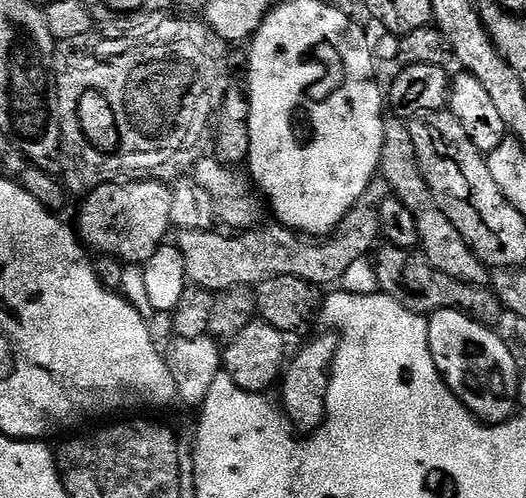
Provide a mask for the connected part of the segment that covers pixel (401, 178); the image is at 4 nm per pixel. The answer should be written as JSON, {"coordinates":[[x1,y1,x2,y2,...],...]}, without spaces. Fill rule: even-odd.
{"coordinates":[[389,116,384,118,384,122,379,173,389,184,390,190,407,207,407,211,415,215,415,227,419,227,419,245,429,264,443,271,445,275,451,275,453,279,472,285,485,285,490,280,490,270,478,259,473,248,463,239,463,235,459,235,455,223,447,219,445,212,437,205,437,200,433,198,433,193,425,182,425,176,421,174,419,159,415,155,415,139,411,139,408,124,397,117]]}

